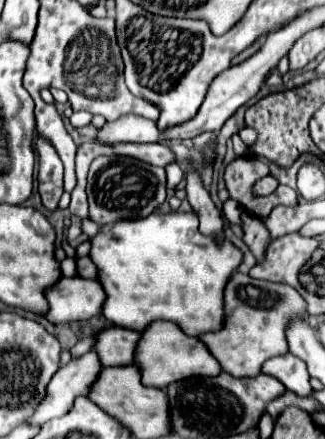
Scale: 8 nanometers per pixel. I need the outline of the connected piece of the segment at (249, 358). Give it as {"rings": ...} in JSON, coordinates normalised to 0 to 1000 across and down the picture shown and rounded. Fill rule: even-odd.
{"rings":[[[729,617],[692,649],[686,704],[686,745],[674,754],[637,754],[612,763],[612,777],[625,777],[649,795],[649,809],[674,822],[680,841],[723,859],[778,859],[803,850],[809,822],[883,804],[883,727],[938,718],[932,677],[902,654],[778,636]]]}

